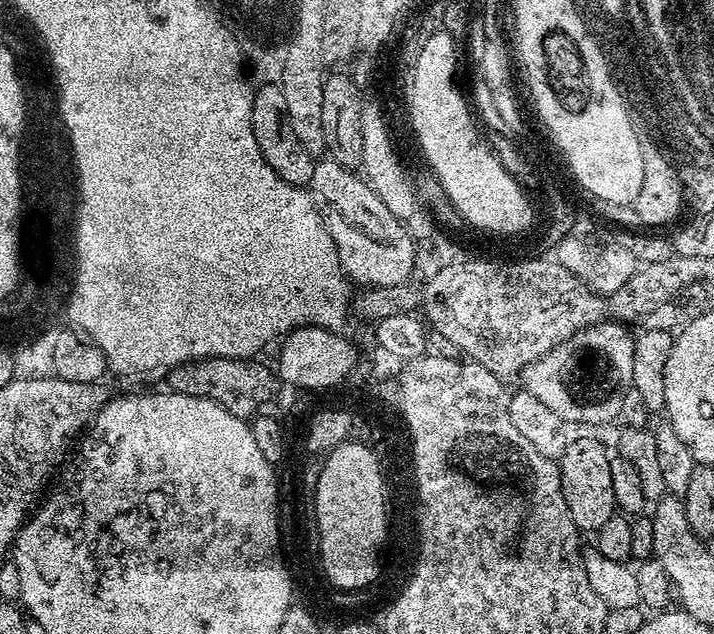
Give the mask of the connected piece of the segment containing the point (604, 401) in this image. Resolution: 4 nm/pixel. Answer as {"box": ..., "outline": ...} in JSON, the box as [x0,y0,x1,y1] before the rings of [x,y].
{"box":[520,322,636,425],"outline":[[[605,322],[595,324],[593,328],[586,328],[577,332],[566,342],[546,353],[530,366],[526,366],[520,373],[523,389],[534,395],[558,418],[564,420],[565,425],[572,424],[608,424],[620,415],[622,398],[625,397],[627,387],[632,386],[632,351],[636,345],[633,333],[619,322]]]}

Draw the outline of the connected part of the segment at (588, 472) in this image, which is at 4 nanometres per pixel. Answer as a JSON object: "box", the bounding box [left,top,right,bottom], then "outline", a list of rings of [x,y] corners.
{"box":[558,436,618,534],"outline":[[[580,436],[569,439],[566,454],[558,461],[562,478],[562,494],[566,498],[566,506],[570,510],[570,518],[574,518],[581,533],[594,534],[618,509],[614,498],[614,485],[610,478],[610,452],[607,452],[592,436]]]}

